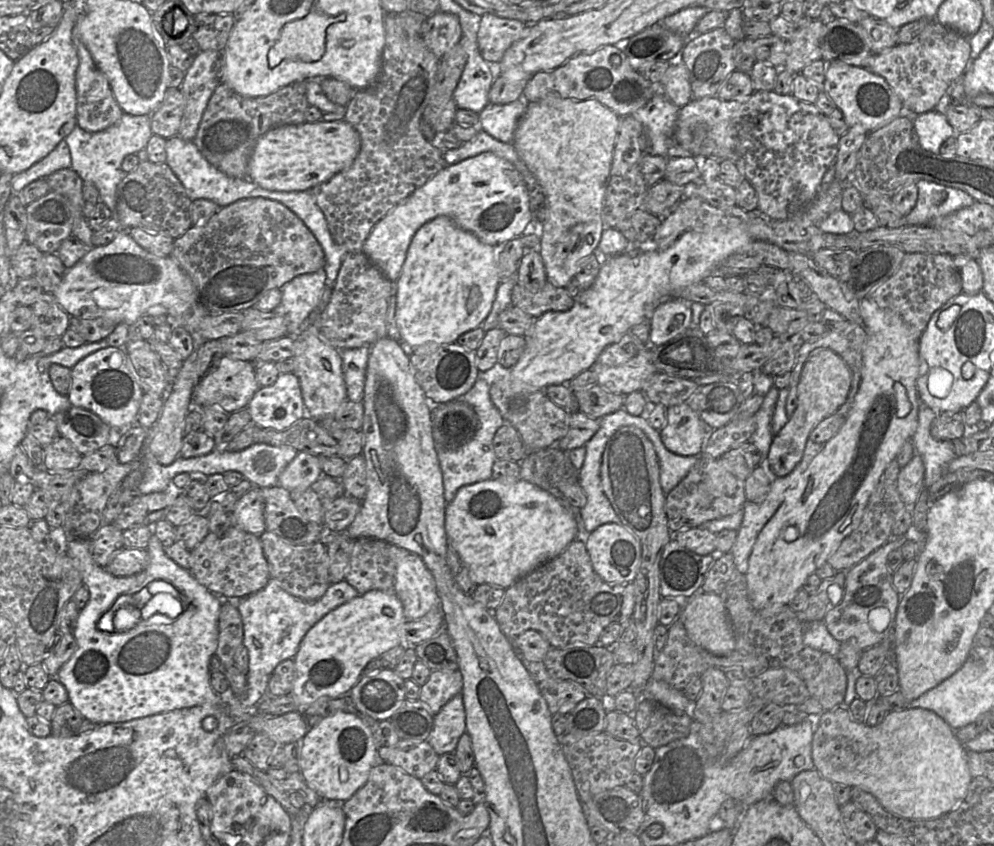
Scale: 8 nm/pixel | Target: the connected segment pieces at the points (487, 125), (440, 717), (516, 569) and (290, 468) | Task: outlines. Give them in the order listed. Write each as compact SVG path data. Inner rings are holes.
M524 97L508 104L488 103L479 114L479 129L493 138L512 143L519 121L528 109Z
M459 693L434 715L433 729L427 741L440 756L455 752L459 739L465 732L466 713L463 695Z
M489 479L461 487L447 504L445 531L451 544L465 562L471 580L507 589L531 571L560 555L576 540L578 525L575 515L558 498L523 479L501 482Z
M298 452L279 475L278 484L291 493L301 493L311 488L322 474L319 456Z

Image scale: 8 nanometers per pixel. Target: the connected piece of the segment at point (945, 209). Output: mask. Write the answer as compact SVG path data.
M926 180L915 183L918 191L914 208L905 216L906 226L929 225L935 218L972 205L975 200L966 192Z

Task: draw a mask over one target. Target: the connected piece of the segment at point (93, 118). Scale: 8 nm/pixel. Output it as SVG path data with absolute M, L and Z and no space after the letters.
M75 28L73 43L76 47L79 58L79 65L76 71L76 123L80 128L87 132L99 132L115 124L121 118L123 111L114 97L108 79L96 65L88 48L75 33Z

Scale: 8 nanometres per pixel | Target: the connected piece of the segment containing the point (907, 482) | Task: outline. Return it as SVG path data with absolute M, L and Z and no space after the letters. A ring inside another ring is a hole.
M915 453L911 461L901 468L897 489L907 506L912 506L918 500L924 489L925 465L922 457Z

